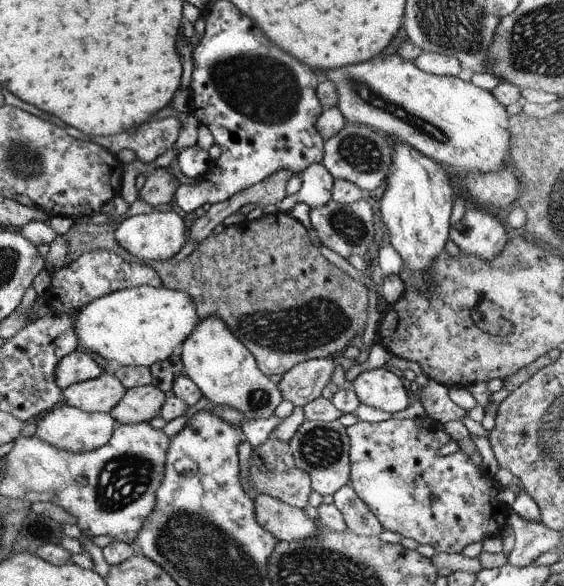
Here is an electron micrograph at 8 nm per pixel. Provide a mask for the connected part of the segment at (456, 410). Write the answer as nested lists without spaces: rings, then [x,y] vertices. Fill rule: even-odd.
[[[427,378],[425,387],[419,390],[418,400],[426,416],[439,424],[447,421],[459,421],[465,417],[465,411],[454,405],[447,396],[448,388]]]

